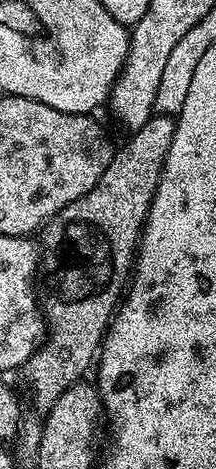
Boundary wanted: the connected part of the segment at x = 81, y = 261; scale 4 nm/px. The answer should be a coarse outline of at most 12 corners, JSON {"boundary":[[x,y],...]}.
{"boundary":[[154,115],[39,230],[48,411],[92,370],[175,139]]}

